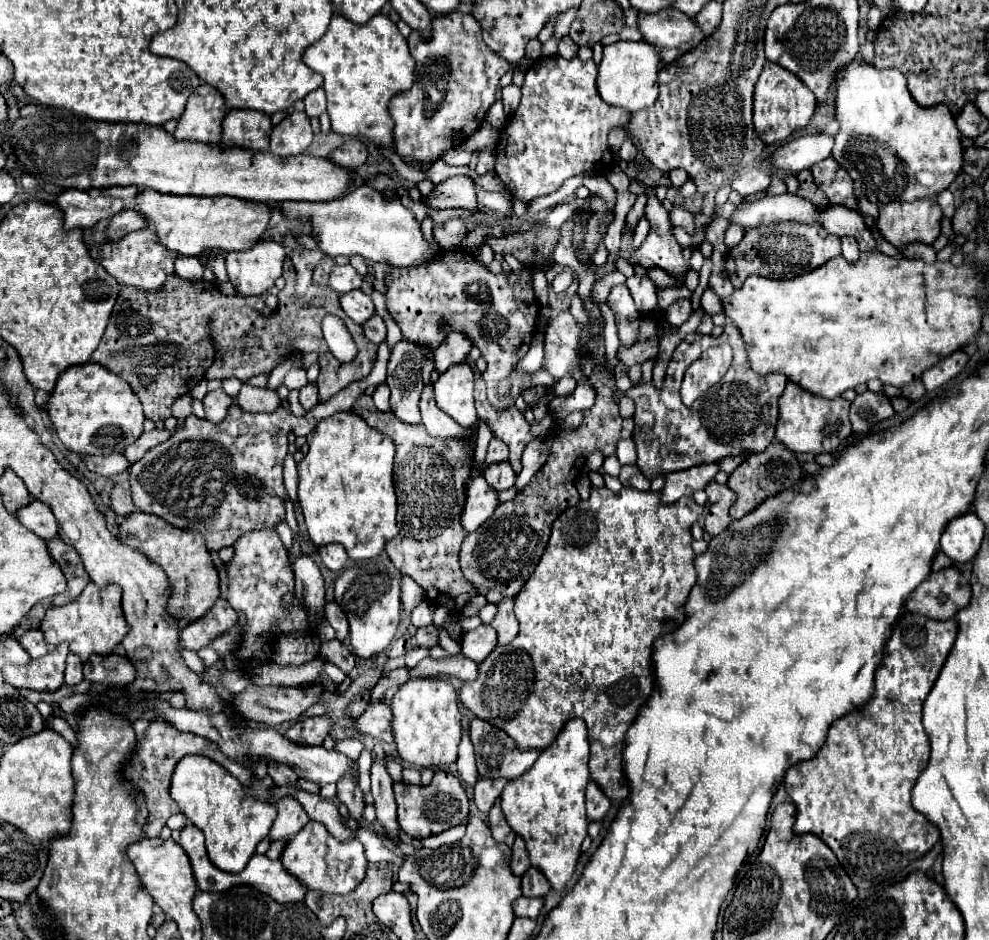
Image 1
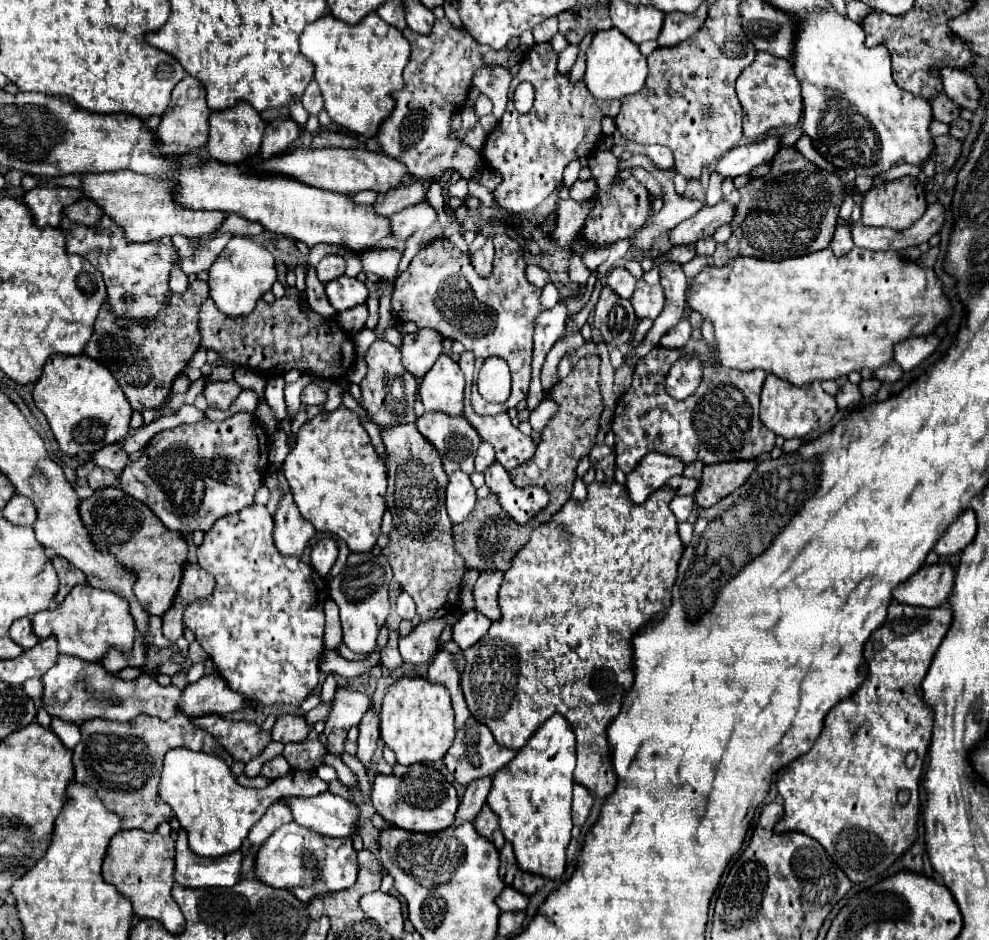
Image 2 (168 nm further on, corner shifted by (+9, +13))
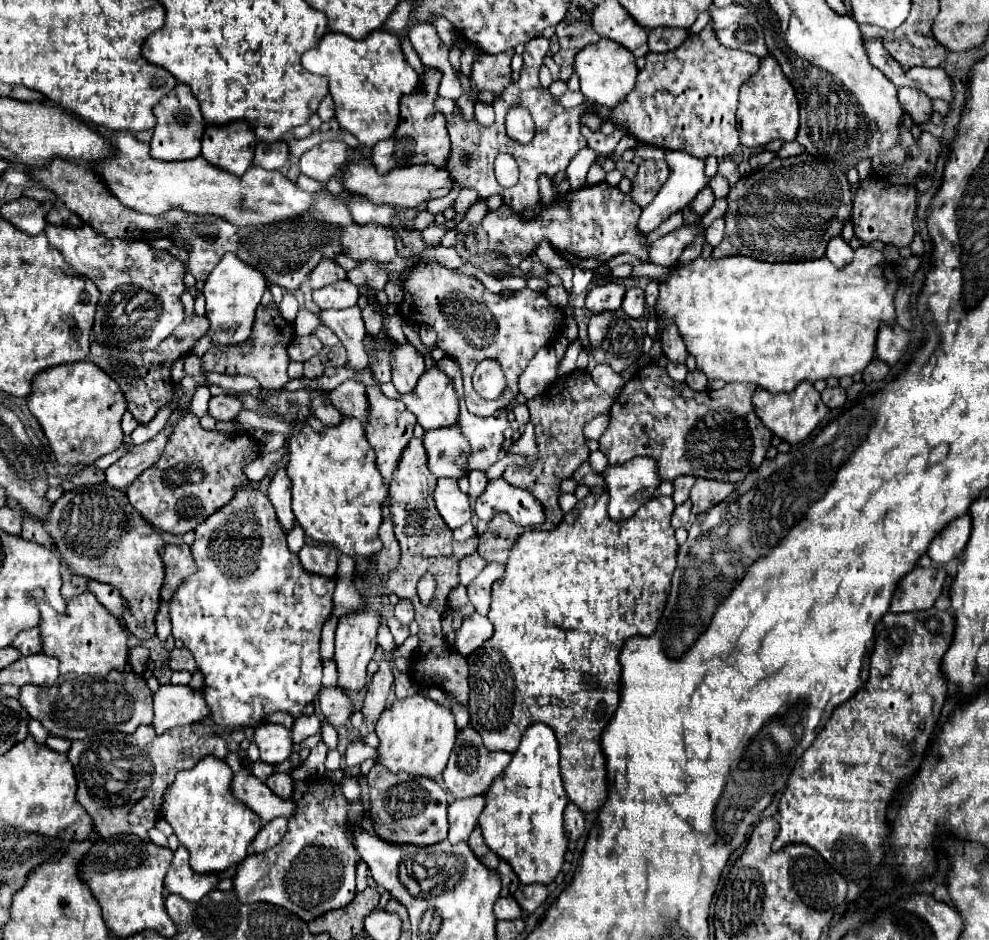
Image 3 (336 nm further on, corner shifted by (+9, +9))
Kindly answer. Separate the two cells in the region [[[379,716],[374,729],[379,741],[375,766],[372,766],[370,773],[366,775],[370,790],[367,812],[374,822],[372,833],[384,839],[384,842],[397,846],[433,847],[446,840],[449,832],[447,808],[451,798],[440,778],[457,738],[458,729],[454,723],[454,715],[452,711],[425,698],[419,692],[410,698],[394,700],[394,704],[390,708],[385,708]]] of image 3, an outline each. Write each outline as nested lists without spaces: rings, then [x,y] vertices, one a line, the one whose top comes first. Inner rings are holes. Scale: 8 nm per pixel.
[[[419,692],[410,698],[394,700],[379,716],[374,729],[379,741],[375,763],[392,773],[406,772],[411,776],[440,780],[457,738],[452,711]]]
[[[377,763],[366,780],[370,790],[367,812],[374,822],[372,833],[378,838],[397,846],[419,847],[433,847],[447,839],[447,808],[451,798],[440,780],[411,776],[406,772],[392,773]]]

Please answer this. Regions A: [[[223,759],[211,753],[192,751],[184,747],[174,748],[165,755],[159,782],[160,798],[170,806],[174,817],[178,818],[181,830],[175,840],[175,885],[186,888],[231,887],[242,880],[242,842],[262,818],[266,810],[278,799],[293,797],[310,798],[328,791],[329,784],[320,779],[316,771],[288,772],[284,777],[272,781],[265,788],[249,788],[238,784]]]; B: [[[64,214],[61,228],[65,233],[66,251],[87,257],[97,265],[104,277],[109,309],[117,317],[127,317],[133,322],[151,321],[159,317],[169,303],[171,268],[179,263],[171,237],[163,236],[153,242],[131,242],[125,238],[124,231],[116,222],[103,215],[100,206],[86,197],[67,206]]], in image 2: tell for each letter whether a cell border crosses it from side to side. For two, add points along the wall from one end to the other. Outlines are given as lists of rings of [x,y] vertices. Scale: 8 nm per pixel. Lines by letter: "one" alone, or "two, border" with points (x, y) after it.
A: two, border (181, 829), (187, 834), (188, 848), (200, 856), (217, 857), (239, 849)
B: two, border (103, 215), (92, 225), (78, 223), (65, 217)

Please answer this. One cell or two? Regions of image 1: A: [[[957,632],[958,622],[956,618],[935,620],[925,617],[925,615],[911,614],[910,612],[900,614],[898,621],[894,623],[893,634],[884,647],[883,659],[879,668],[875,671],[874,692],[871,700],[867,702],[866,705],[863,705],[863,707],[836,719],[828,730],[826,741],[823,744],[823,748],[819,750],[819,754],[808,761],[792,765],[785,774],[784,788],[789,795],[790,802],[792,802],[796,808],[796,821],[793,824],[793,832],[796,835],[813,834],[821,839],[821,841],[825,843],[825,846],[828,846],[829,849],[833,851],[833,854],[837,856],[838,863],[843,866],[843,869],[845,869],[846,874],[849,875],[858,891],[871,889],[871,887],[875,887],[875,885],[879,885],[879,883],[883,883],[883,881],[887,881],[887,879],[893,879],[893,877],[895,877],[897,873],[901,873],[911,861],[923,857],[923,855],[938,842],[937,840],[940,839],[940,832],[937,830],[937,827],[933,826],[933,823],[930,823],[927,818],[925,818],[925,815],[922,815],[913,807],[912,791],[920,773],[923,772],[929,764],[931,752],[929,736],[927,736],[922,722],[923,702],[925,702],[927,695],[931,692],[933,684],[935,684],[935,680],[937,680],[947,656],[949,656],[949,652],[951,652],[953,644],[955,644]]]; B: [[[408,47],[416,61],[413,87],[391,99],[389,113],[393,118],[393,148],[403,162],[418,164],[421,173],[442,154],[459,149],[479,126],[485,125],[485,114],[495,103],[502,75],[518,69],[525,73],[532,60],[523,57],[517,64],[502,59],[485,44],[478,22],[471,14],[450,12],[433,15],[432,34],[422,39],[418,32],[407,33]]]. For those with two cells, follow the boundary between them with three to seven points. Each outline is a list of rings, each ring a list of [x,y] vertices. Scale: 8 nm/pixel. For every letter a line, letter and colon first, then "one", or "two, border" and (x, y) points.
A: one
B: one

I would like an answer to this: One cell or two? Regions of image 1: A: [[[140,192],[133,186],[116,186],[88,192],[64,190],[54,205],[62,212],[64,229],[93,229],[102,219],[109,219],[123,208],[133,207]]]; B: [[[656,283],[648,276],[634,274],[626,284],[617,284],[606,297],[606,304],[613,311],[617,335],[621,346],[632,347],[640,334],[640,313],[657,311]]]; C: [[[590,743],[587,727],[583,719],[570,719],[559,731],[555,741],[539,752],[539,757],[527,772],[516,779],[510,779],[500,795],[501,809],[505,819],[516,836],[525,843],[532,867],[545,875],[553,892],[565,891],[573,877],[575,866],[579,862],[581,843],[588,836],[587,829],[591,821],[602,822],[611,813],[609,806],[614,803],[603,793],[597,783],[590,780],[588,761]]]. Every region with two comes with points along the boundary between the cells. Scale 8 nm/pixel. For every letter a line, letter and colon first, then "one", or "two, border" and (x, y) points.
A: two, border (99, 191), (101, 194), (118, 197), (123, 202), (124, 207)
B: two, border (626, 284), (628, 293), (640, 312)
C: two, border (590, 780), (586, 784), (584, 794), (585, 817), (590, 821)

